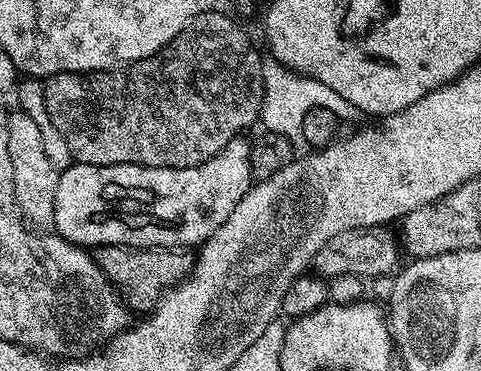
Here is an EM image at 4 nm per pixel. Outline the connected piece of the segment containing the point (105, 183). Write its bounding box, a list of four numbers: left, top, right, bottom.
[54,138,254,250]

